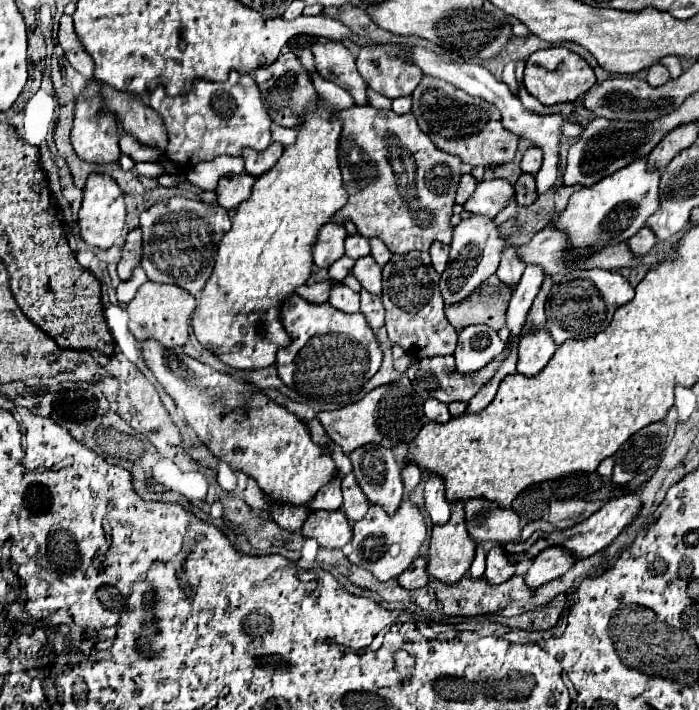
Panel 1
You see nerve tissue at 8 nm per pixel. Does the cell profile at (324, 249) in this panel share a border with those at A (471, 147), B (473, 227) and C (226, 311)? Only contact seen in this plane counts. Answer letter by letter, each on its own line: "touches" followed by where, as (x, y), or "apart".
A: apart
B: apart
C: touches (314, 241)

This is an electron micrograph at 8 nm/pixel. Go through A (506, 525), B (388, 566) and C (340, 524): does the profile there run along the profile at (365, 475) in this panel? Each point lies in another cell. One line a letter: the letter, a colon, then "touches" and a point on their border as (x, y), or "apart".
A: apart
B: touches (386, 509)
C: apart

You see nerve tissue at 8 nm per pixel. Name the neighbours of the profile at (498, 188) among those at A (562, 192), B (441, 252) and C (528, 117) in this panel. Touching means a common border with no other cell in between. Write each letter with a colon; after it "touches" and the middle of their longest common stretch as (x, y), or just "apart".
A: apart
B: apart
C: apart

